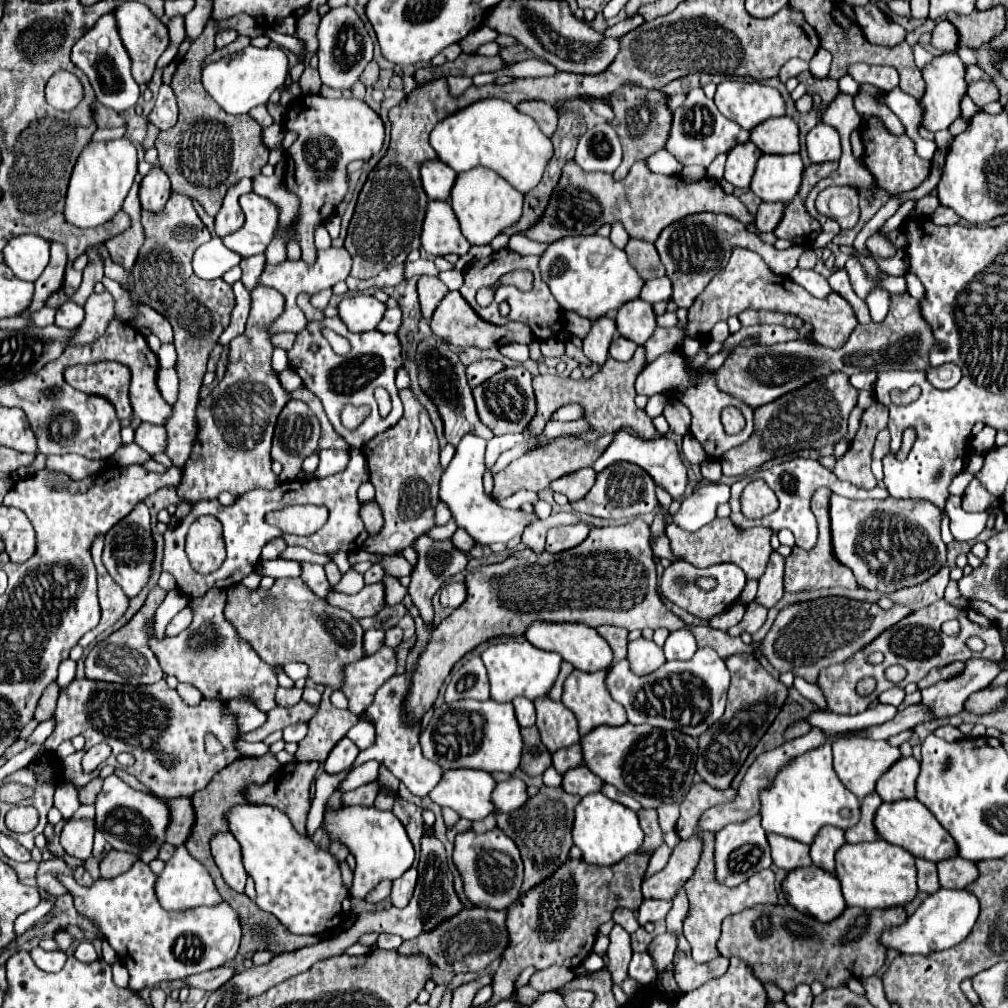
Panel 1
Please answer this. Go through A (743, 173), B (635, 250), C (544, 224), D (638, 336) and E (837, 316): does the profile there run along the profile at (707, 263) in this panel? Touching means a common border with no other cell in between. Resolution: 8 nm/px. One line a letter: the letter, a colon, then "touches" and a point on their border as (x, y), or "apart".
A: apart
B: touches (660, 259)
C: touches (699, 212)
D: apart
E: touches (727, 263)

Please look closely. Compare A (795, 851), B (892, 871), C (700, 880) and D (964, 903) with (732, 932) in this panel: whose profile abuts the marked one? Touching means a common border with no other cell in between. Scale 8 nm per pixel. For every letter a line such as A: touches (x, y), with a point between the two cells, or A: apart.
A: apart
B: touches (875, 908)
C: touches (736, 913)
D: touches (886, 929)

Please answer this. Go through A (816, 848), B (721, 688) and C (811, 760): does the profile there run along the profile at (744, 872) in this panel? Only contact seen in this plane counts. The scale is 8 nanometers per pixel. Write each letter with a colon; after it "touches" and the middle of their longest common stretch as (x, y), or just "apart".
A: apart
B: apart
C: touches (761, 824)

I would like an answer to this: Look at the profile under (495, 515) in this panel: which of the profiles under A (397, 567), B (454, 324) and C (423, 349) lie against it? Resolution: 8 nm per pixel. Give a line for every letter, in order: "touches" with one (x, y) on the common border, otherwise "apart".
A: apart
B: apart
C: touches (471, 433)

